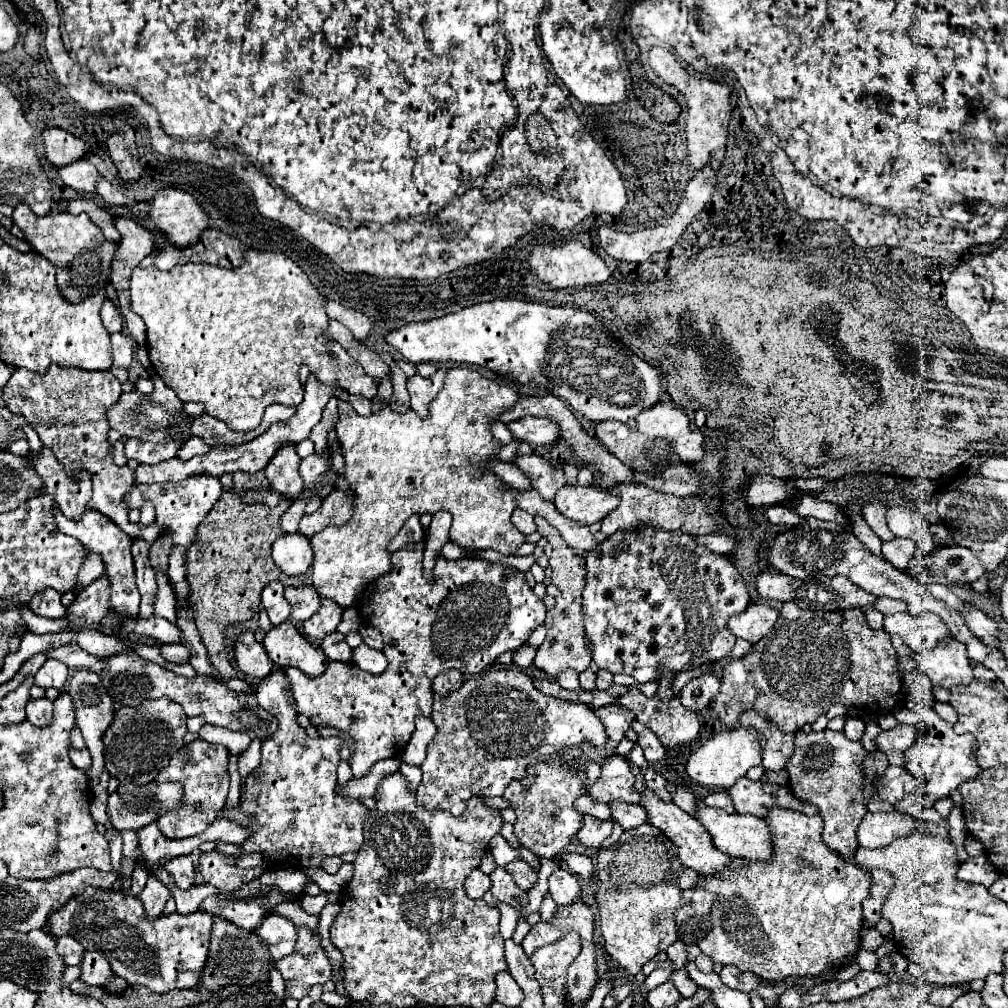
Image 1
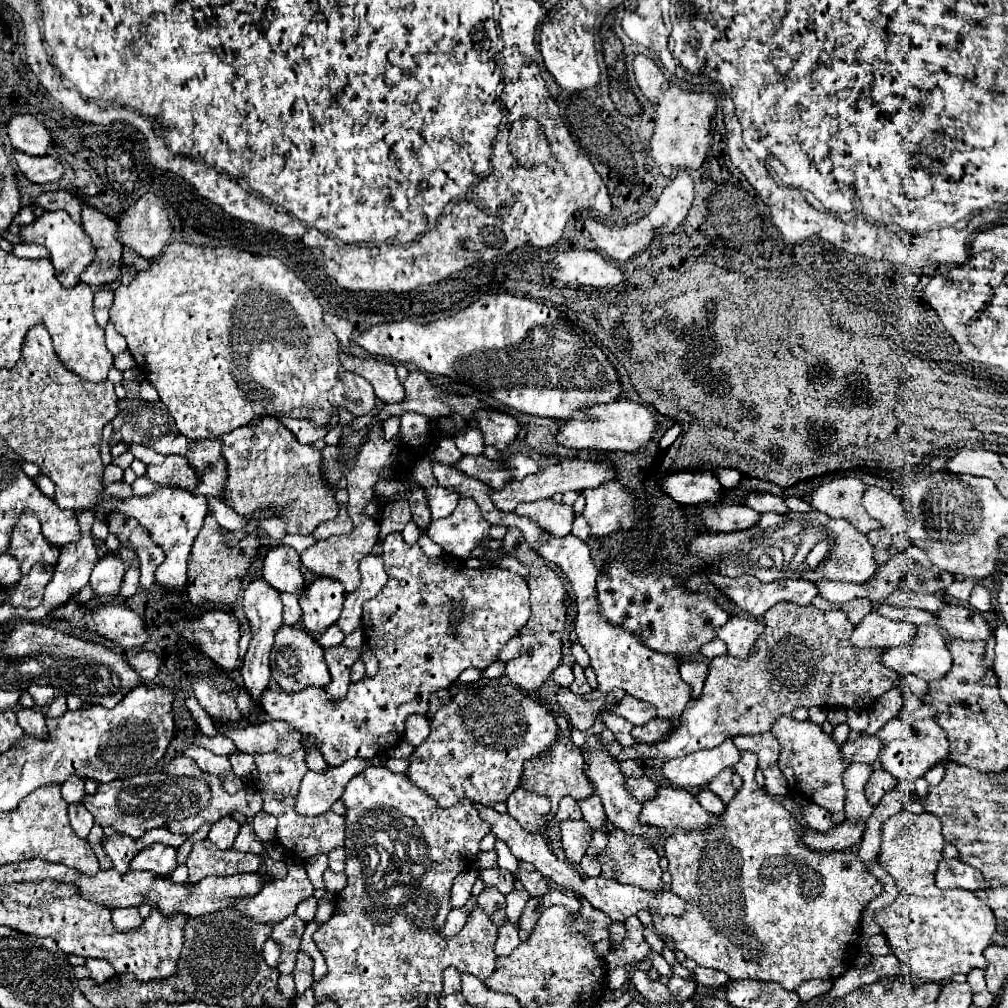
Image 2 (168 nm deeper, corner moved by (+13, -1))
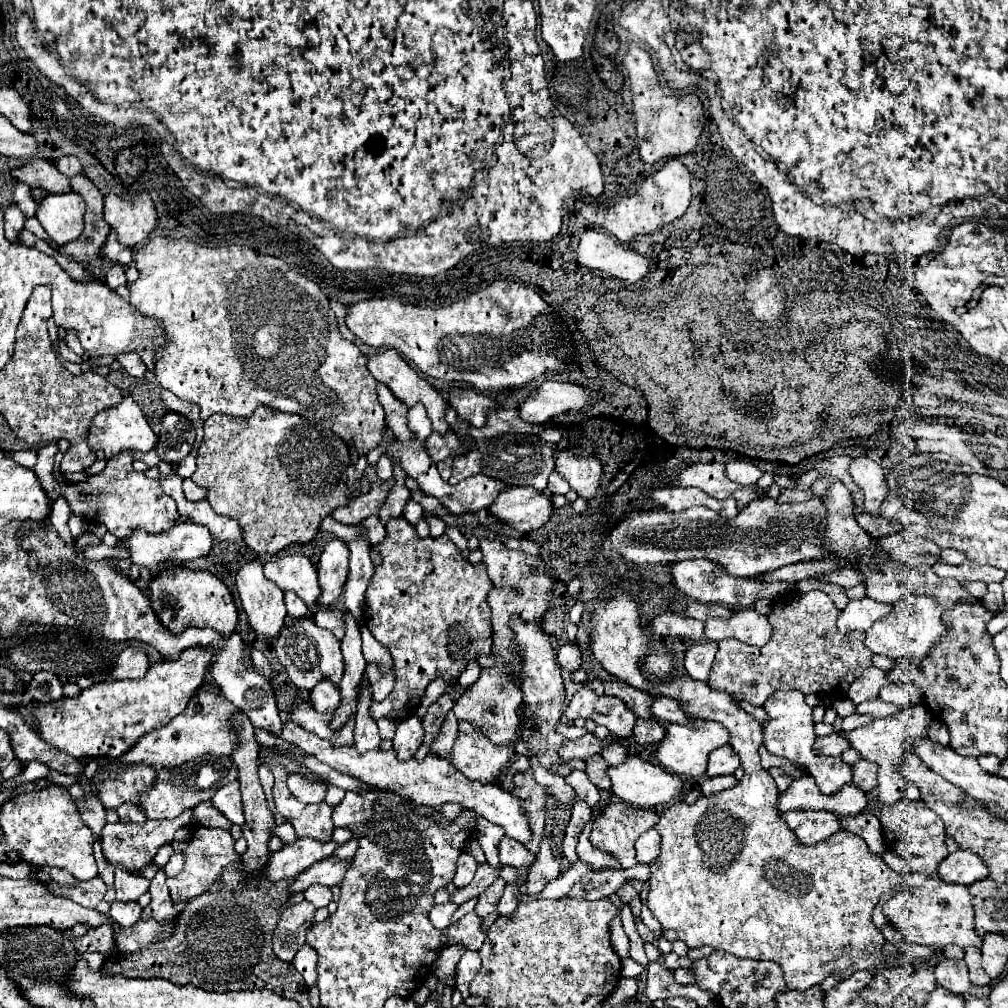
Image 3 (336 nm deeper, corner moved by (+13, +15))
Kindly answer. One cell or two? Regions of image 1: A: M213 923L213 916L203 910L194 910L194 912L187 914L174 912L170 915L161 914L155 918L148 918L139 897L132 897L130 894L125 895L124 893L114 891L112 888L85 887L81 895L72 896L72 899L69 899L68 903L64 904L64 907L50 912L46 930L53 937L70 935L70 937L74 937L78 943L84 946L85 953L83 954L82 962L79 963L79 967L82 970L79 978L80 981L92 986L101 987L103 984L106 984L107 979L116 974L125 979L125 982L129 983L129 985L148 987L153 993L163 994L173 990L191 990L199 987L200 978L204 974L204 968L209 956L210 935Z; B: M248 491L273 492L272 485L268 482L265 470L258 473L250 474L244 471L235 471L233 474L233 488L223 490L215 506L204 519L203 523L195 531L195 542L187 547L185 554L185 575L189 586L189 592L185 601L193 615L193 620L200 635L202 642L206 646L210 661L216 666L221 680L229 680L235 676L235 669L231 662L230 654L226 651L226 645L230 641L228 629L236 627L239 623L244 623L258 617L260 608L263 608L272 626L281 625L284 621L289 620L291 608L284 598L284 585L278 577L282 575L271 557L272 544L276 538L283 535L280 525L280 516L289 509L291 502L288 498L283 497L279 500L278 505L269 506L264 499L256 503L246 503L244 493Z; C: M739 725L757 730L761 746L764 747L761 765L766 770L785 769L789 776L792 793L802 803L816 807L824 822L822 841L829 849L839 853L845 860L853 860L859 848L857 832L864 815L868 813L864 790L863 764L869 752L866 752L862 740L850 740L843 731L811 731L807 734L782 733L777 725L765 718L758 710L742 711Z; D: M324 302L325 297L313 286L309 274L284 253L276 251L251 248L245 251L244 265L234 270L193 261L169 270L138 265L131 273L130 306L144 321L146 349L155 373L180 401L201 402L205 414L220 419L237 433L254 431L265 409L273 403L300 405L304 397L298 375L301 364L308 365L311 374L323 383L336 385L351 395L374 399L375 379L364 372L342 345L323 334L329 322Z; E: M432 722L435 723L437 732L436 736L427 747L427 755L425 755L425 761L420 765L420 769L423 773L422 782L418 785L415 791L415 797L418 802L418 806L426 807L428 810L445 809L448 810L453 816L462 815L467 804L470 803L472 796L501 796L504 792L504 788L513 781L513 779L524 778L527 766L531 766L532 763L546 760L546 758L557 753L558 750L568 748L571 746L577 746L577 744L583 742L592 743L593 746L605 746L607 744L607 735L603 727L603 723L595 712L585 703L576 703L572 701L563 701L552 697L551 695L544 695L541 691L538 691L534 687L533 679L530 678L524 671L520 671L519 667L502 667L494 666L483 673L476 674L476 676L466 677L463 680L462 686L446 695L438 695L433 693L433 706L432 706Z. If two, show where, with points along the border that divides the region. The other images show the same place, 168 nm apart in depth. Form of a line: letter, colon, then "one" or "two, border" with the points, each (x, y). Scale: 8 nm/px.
A: two, border (85, 951), (97, 950), (105, 958), (109, 969), (113, 973)
B: two, border (277, 580), (269, 581), (261, 589), (260, 605), (262, 607)
C: two, border (795, 734), (794, 749), (785, 763), (785, 768)
D: one
E: one

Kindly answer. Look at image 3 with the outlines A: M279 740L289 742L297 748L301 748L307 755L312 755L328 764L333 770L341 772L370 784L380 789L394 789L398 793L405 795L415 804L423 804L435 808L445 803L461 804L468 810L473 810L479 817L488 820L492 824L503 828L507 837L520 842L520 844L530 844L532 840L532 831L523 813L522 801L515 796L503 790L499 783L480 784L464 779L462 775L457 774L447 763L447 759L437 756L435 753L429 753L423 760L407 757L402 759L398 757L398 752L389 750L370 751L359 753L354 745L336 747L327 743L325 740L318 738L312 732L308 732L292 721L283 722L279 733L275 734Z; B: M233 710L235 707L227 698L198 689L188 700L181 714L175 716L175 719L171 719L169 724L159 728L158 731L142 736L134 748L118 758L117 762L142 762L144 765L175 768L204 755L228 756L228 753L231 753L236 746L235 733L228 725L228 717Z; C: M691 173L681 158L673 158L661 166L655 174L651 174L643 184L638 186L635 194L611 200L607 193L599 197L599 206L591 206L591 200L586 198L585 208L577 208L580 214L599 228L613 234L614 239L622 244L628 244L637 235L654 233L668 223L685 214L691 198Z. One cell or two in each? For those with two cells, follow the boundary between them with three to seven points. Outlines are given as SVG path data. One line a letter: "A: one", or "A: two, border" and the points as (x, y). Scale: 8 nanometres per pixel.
A: one
B: one
C: one

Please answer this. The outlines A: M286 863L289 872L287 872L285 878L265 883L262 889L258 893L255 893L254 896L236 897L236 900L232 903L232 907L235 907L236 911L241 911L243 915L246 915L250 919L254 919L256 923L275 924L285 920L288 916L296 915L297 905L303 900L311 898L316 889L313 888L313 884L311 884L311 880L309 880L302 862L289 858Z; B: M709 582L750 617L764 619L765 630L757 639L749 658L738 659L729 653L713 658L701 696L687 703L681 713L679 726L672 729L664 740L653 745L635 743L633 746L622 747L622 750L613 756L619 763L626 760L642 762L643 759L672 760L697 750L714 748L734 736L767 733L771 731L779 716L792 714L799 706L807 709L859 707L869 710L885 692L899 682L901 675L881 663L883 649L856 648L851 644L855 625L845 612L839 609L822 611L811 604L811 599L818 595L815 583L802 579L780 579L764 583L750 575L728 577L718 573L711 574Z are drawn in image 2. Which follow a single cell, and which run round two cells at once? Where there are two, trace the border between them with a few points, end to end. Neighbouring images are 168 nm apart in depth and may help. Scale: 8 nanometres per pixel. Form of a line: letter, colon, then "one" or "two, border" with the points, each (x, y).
A: one
B: two, border (810, 604), (800, 605), (791, 601), (779, 601), (760, 617)

